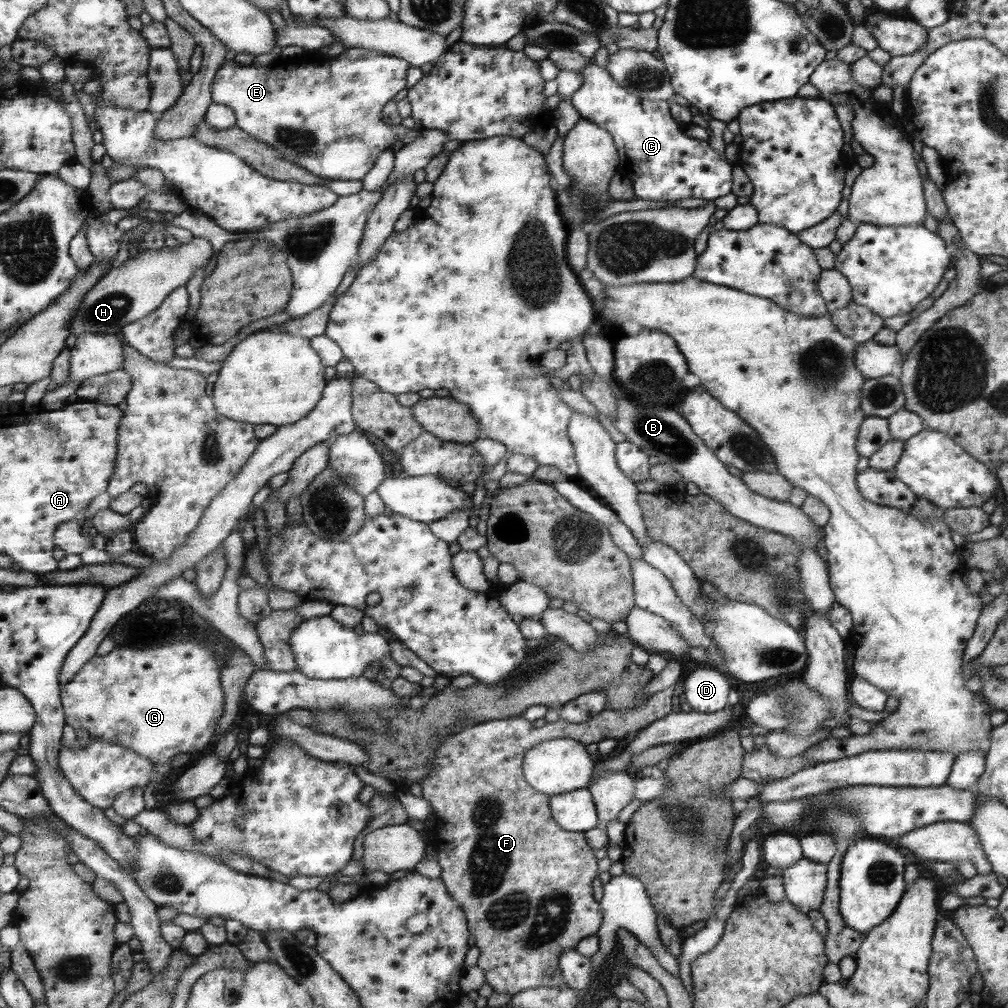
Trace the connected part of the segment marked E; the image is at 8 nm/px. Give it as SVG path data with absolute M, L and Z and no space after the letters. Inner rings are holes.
M344 48L337 56L329 58L329 64L323 64L323 66L285 66L285 68L273 68L273 66L268 65L263 68L255 68L253 65L239 66L239 64L235 63L236 62L233 60L223 61L217 72L215 72L210 86L212 102L233 109L237 120L235 124L237 128L242 129L243 132L249 133L253 138L267 143L288 161L301 165L306 171L324 180L361 180L367 174L367 171L370 170L371 166L374 166L378 155L384 150L390 150L395 140L399 140L402 144L409 144L418 137L418 128L409 129L400 124L385 124L385 122L381 120L380 112L385 102L391 100L401 88L405 88L405 72L407 72L409 65L406 60L400 57L387 56L385 53L377 52L376 50Z

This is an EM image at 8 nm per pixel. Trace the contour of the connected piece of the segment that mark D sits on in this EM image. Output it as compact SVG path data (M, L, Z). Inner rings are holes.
M714 666L698 667L684 675L683 696L695 712L714 713L729 706L729 689L724 671Z

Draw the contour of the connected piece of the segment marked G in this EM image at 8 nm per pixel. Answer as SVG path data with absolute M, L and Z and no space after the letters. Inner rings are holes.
M188 630L183 642L173 642L171 646L159 646L142 653L118 646L106 655L95 655L69 684L62 687L66 721L75 731L86 730L90 739L100 738L123 746L151 761L153 776L147 788L142 790L144 810L159 808L153 792L161 787L165 773L170 770L170 761L183 753L197 755L216 732L224 711L221 668L212 655L213 651L193 640L194 633Z

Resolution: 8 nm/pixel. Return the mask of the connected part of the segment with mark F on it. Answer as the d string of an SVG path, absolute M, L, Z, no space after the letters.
M674 685L665 688L665 690L649 695L647 700L634 709L625 709L624 711L612 711L605 709L599 711L594 717L588 718L583 722L573 724L566 720L557 719L554 722L533 724L525 717L518 715L508 719L493 720L481 723L475 723L469 728L461 729L448 738L442 741L441 746L435 751L435 758L432 758L431 773L427 778L421 782L422 798L430 804L434 812L435 823L432 832L433 848L437 852L438 865L440 866L440 875L438 876L442 884L446 886L447 893L451 898L454 898L455 903L462 909L463 916L466 917L467 928L470 928L473 942L479 950L476 965L483 971L486 982L492 992L517 994L527 989L537 988L539 986L559 986L562 980L562 971L559 964L559 955L568 948L575 949L577 942L591 934L597 934L598 928L602 924L602 911L597 902L593 902L591 898L591 880L597 876L597 866L593 860L593 850L587 844L583 832L568 832L565 829L559 828L557 822L550 813L549 796L536 792L527 785L523 777L523 756L526 755L529 748L535 747L535 744L543 742L544 740L551 740L554 738L569 737L573 740L579 741L583 746L589 745L592 742L599 742L604 738L619 738L623 739L628 735L647 726L650 722L657 720L659 717L671 713L671 697L673 694Z

